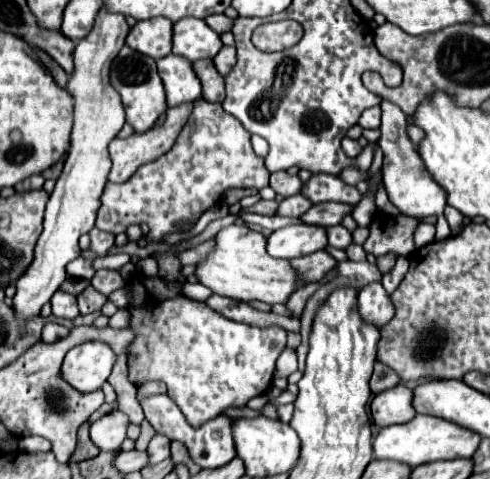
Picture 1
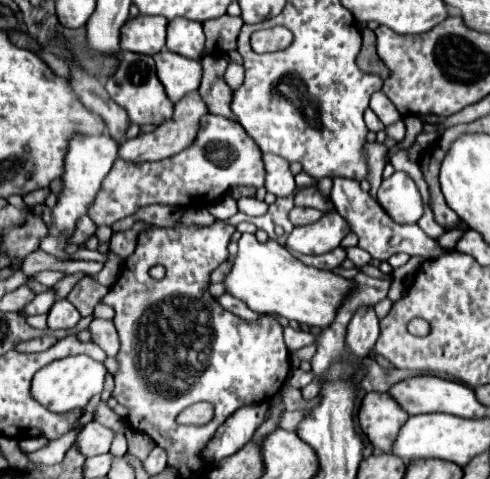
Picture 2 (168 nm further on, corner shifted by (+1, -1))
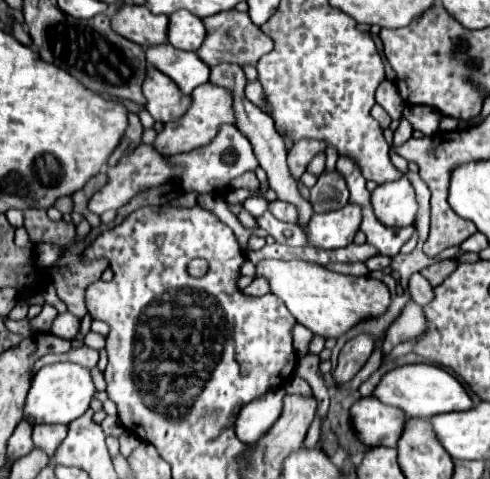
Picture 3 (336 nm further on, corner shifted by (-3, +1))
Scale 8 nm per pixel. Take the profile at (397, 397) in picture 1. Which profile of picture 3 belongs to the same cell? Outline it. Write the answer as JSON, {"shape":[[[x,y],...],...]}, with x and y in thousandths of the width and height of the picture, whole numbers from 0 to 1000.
{"shape":[[[751,827],[735,831],[714,860],[727,906],[747,931],[808,935],[829,889],[829,864],[816,852],[788,848],[767,827]]]}

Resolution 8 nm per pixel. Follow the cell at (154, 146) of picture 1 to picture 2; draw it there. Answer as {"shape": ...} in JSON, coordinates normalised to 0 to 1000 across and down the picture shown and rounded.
{"shape":[[[388,192],[384,200],[376,200],[376,209],[367,209],[355,221],[355,242],[339,255],[331,255],[314,276],[302,280],[286,280],[269,292],[253,292],[241,309],[241,326],[253,334],[269,334],[269,338],[298,338],[298,334],[331,334],[331,330],[347,330],[363,317],[371,317],[376,309],[384,309],[392,301],[392,292],[400,292],[400,276],[408,267],[408,246],[424,238],[424,221],[416,217],[412,200],[404,192]]]}

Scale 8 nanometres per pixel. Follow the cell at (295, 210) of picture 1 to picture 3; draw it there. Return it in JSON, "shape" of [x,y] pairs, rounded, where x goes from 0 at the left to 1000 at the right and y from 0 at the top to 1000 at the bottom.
{"shape":[[[657,359],[649,380],[633,392],[633,426],[641,443],[702,434],[710,426],[710,392],[702,372],[686,359]]]}

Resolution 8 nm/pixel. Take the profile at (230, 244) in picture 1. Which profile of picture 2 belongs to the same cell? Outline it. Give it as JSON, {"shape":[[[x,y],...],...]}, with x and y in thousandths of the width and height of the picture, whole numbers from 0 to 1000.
{"shape":[[[494,489],[486,530],[469,572],[457,580],[465,614],[498,626],[527,656],[571,656],[629,685],[665,685],[678,676],[690,643],[722,605],[722,585],[706,585],[673,564],[649,564],[604,543],[559,501],[531,509],[518,489]]]}

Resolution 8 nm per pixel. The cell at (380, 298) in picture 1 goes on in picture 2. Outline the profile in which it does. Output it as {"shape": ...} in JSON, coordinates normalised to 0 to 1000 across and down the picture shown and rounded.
{"shape":[[[735,643],[710,676],[706,731],[727,747],[747,747],[776,697],[776,668],[759,643]]]}

